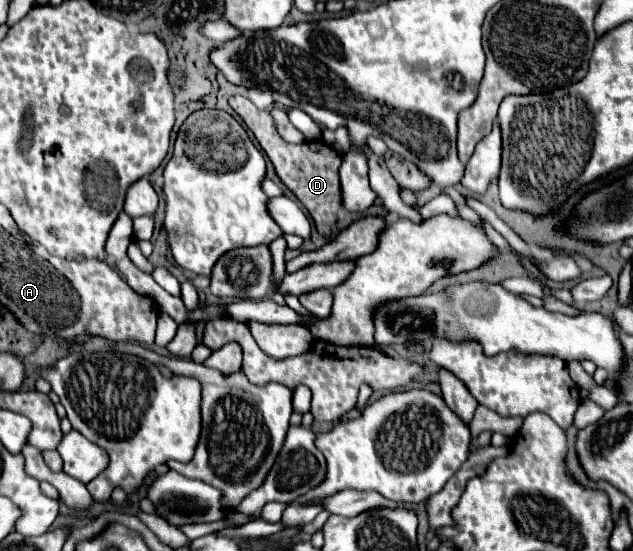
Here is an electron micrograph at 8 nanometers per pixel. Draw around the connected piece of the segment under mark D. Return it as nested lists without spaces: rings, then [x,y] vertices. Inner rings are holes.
[[[232,96],[230,106],[240,114],[240,118],[246,122],[246,126],[254,132],[256,140],[260,142],[262,150],[274,164],[274,170],[278,178],[286,184],[286,188],[304,204],[304,208],[310,212],[314,218],[316,230],[322,236],[330,236],[332,226],[336,222],[336,214],[340,210],[340,182],[338,182],[338,168],[342,164],[342,154],[336,152],[332,146],[328,146],[322,140],[314,142],[304,142],[300,146],[296,144],[286,144],[276,128],[272,126],[272,116],[264,110],[258,110],[248,98],[244,96]]]

